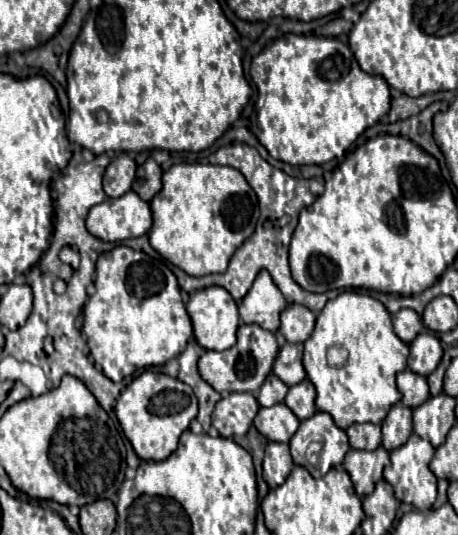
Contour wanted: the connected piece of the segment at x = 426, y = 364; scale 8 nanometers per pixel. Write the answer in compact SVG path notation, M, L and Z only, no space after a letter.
M422 332L410 342L410 356L408 356L408 368L416 374L428 376L434 372L434 368L442 360L442 344L434 334Z

